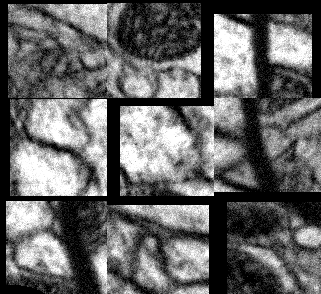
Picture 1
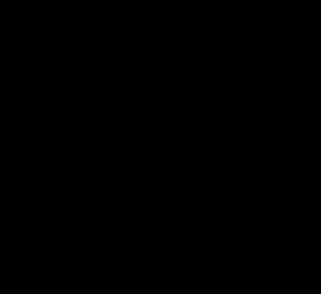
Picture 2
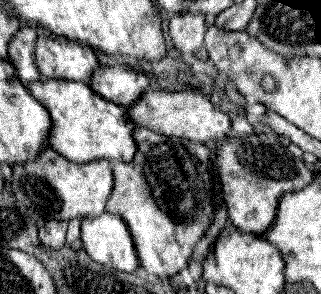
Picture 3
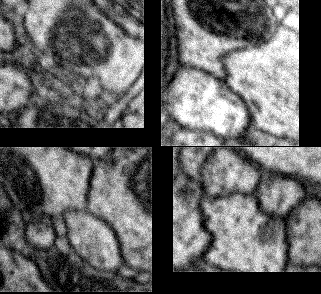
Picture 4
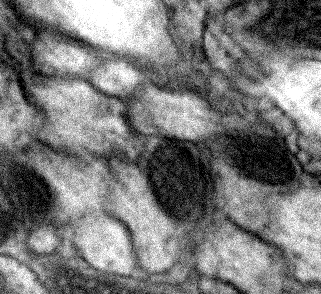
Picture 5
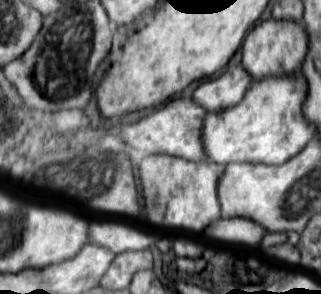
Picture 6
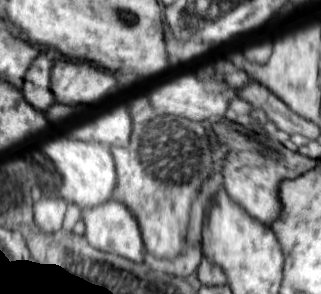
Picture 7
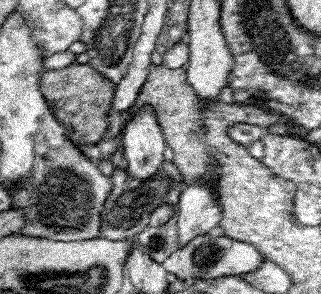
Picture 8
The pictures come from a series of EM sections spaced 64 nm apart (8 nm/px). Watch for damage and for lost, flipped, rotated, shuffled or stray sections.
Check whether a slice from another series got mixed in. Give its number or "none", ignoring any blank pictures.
8

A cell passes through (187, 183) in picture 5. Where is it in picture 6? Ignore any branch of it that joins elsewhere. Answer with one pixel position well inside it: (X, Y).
(178, 199)

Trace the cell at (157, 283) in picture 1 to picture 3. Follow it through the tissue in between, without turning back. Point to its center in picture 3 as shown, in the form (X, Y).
(21, 52)

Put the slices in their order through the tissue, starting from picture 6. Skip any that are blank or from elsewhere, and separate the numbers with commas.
6, 4, 5, 3, 7, 1

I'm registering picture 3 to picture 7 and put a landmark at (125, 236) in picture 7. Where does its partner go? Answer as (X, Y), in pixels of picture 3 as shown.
(127, 253)

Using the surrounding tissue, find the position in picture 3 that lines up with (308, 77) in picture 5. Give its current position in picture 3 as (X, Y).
(303, 79)

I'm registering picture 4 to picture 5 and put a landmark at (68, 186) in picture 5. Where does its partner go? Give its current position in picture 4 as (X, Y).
(59, 184)

